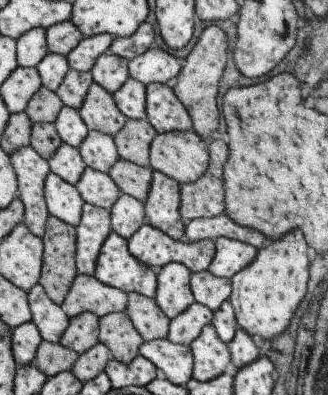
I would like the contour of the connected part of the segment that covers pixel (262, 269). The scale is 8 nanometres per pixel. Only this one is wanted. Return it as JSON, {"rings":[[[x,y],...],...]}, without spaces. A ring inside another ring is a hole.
{"rings":[[[291,231],[283,239],[271,241],[258,250],[255,259],[232,278],[230,302],[239,327],[253,337],[272,340],[282,335],[293,319],[294,311],[306,297],[310,263],[307,243],[301,231]]]}

